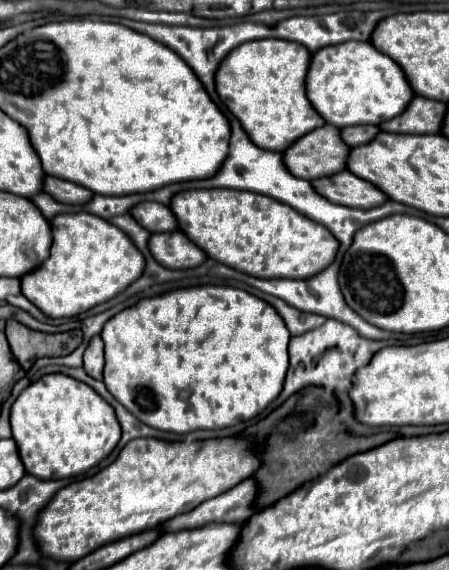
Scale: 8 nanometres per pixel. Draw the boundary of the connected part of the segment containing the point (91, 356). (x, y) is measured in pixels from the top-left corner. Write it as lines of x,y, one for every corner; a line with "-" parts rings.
93,336
87,350
85,350
85,358
83,358
83,368
85,372
95,378
95,380
101,380
103,378
103,364
105,364
105,358
103,358
103,340
101,336

